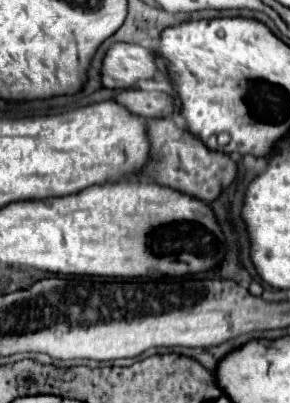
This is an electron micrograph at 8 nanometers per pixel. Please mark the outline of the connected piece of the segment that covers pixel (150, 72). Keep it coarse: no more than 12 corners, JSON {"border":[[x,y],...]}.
{"border":[[116,42],[102,60],[102,86],[132,88],[152,78],[154,54]]}

